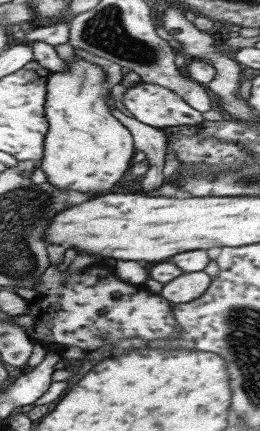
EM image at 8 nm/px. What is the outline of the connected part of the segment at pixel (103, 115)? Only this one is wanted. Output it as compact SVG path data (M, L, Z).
M76 55L73 61L66 63L66 70L50 72L47 76L44 111L48 127L44 136L43 155L39 168L44 173L46 181L57 189L88 193L90 197L107 193L131 167L130 160L135 151L132 136L119 120L109 113L105 98L110 86L105 76L101 67L86 62Z

